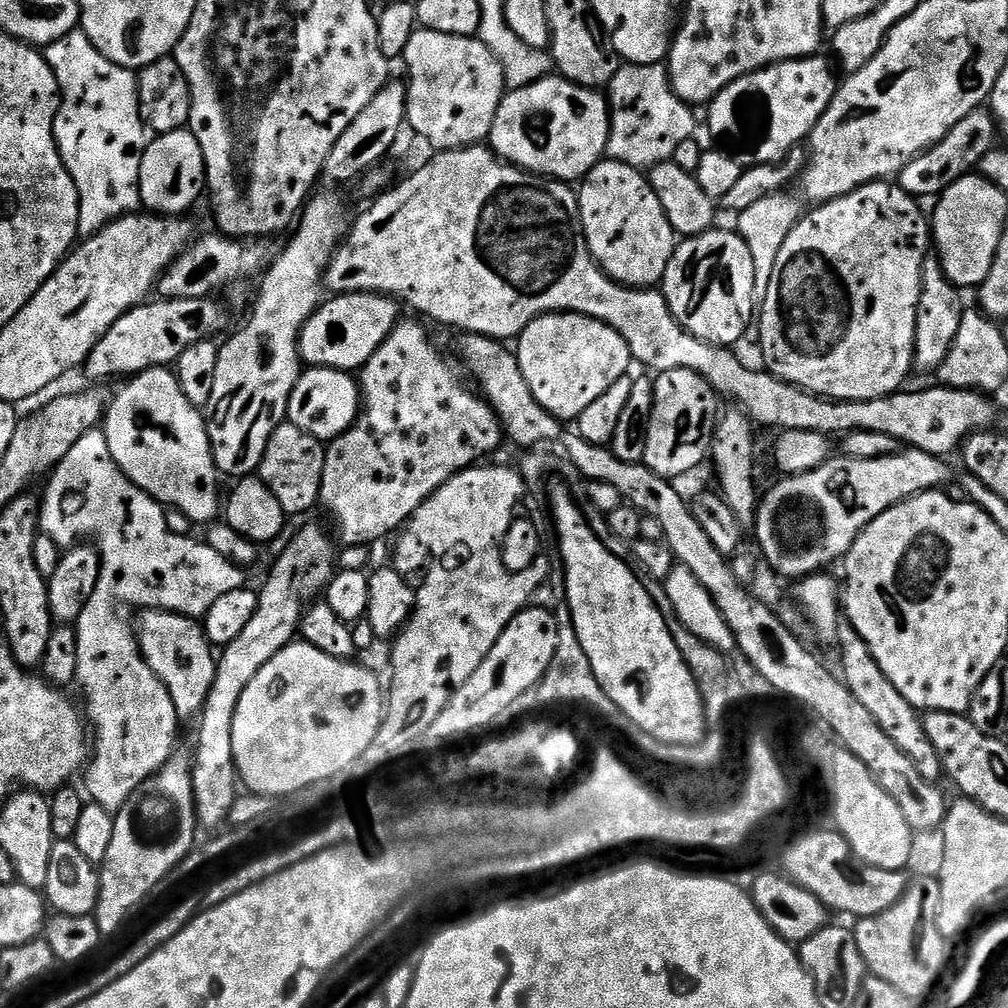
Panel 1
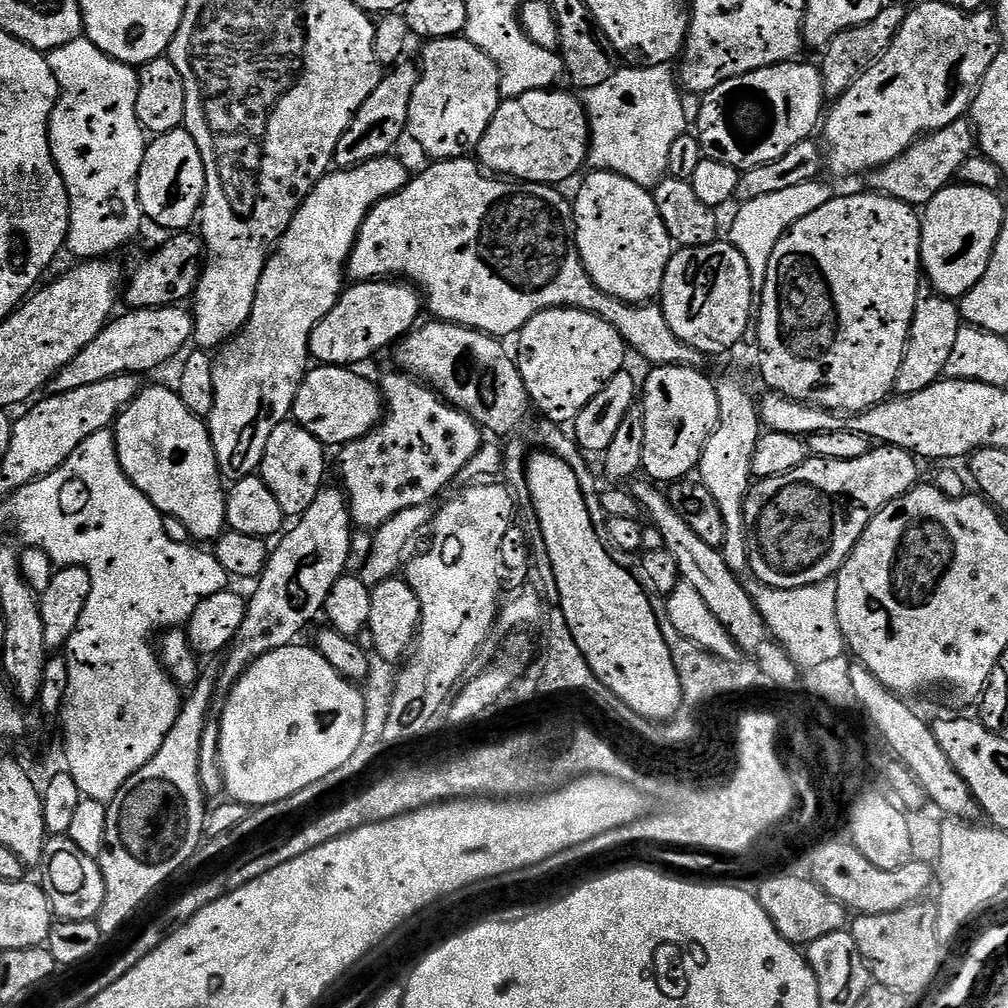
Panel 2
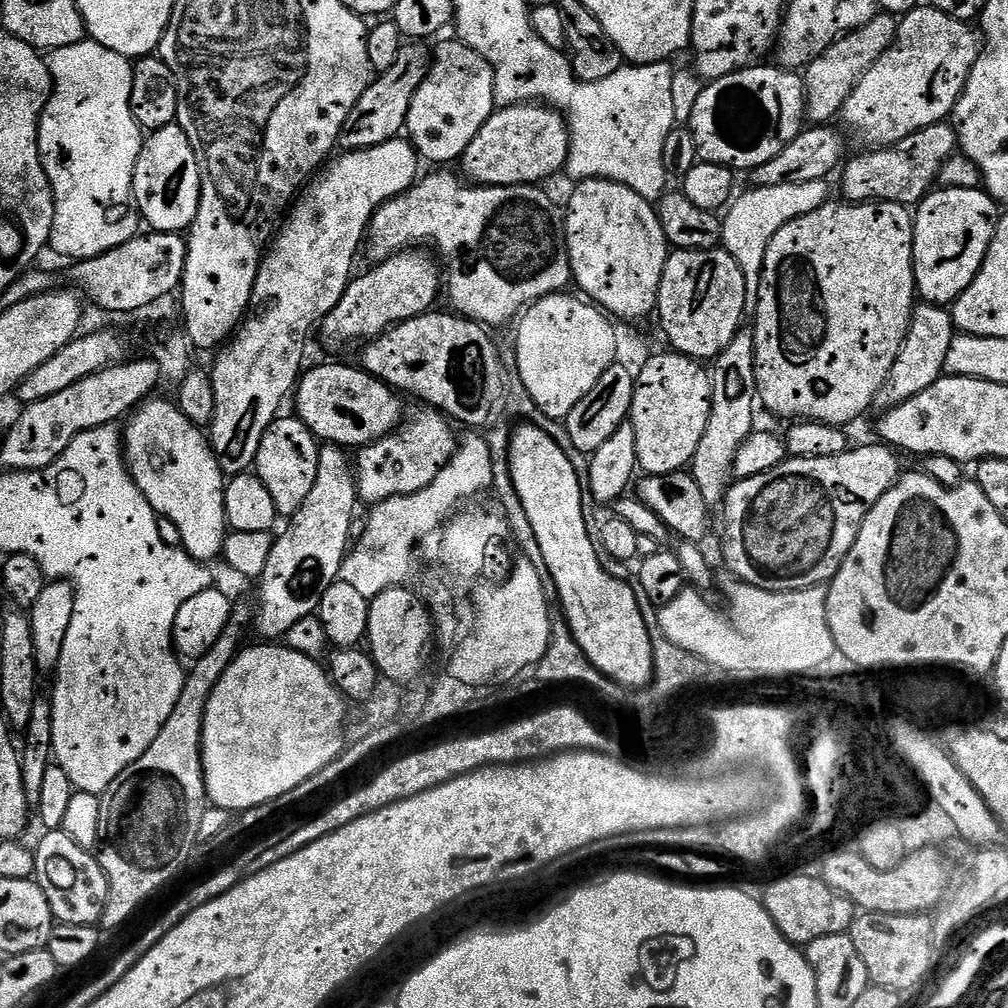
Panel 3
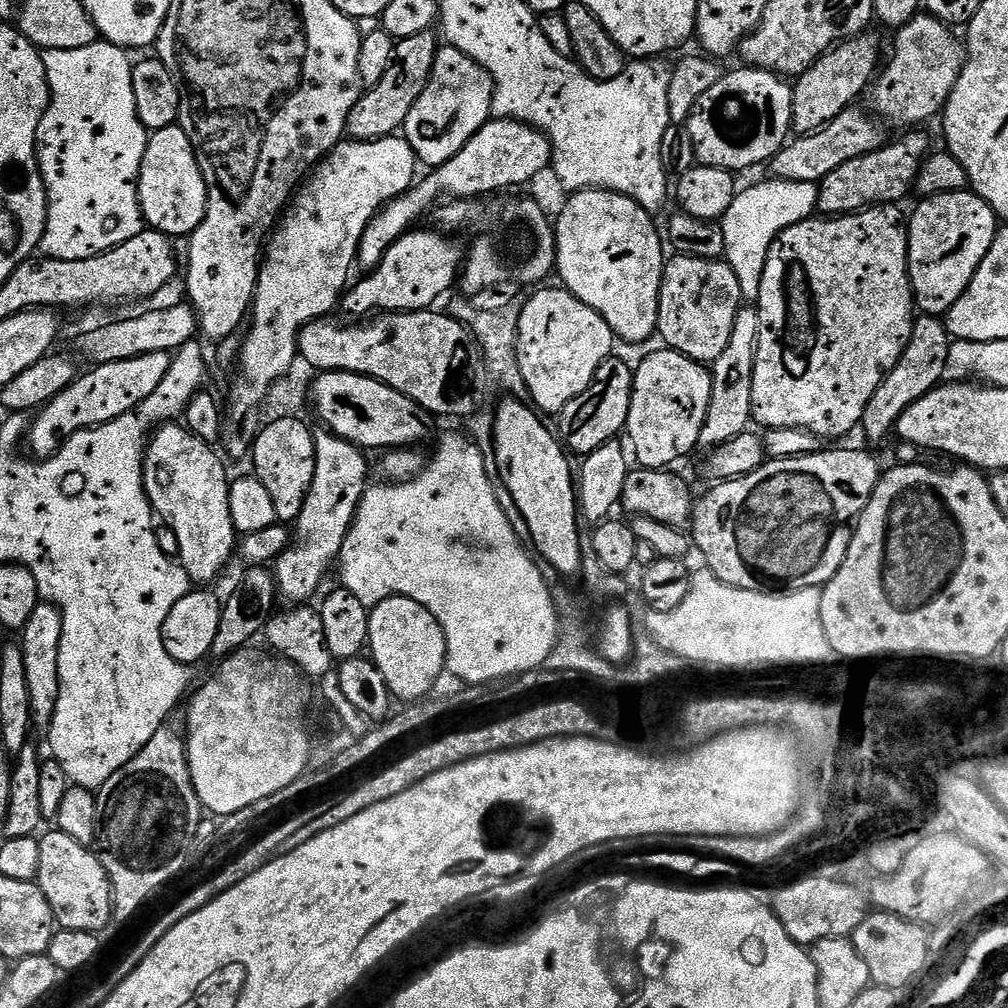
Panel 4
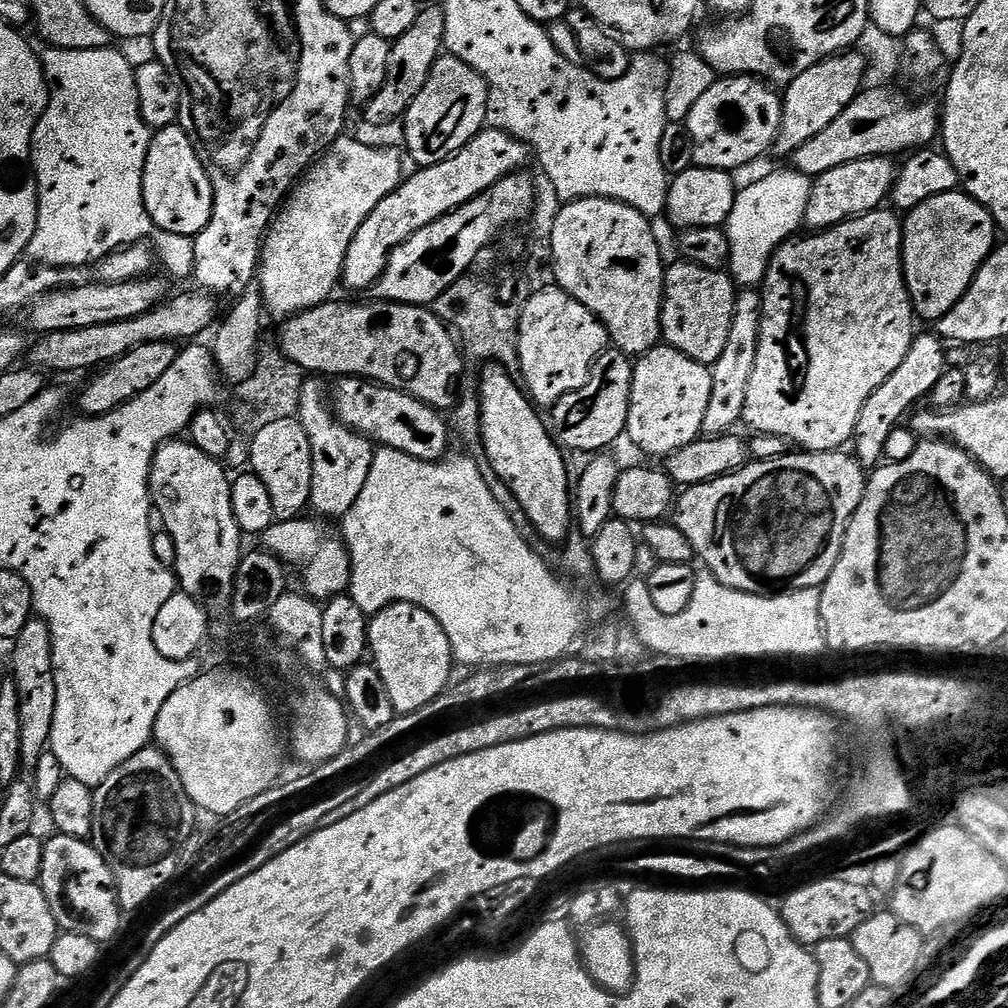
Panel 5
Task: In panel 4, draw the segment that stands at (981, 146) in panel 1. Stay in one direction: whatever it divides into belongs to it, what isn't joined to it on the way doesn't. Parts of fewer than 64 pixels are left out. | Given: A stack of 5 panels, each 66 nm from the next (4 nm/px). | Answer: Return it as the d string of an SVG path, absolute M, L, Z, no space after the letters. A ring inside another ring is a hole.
M924 130L909 131L912 133L905 140L900 140L897 144L885 143L870 154L862 154L838 166L838 170L826 174L826 178L818 185L817 209L825 217L847 216L863 212L865 208L900 202L908 191L913 191L920 166L930 152L928 136L920 131Z

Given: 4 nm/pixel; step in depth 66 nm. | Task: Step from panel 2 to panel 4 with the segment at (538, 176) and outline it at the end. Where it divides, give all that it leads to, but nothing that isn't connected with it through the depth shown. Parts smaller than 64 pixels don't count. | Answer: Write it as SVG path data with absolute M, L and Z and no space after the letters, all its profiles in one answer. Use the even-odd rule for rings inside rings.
M489 119L487 124L484 124L473 134L470 142L466 142L466 146L462 146L462 150L458 154L454 154L454 158L450 158L445 164L435 165L429 171L432 173L425 180L423 178L417 179L408 191L391 200L376 213L376 217L368 223L368 228L364 231L364 237L360 243L358 253L359 267L364 267L364 270L377 268L382 262L386 250L390 250L390 246L396 240L399 240L405 232L409 231L413 226L419 225L416 223L428 211L429 215L445 198L452 197L471 201L473 198L476 198L472 196L484 196L487 192L500 192L503 188L510 187L511 184L528 184L543 168L547 169L551 163L552 144L543 132L539 132L539 130L533 128L530 124L523 124L520 120Z

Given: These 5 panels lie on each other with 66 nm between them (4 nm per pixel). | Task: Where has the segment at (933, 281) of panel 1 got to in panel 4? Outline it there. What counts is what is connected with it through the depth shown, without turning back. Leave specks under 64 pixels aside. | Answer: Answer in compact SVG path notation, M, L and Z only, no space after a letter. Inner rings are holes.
M927 314L915 317L902 358L888 371L878 390L874 390L874 398L870 398L866 406L862 432L864 428L865 434L872 440L884 440L888 435L890 437L893 435L898 418L902 418L904 411L914 406L918 398L922 398L944 380L949 343L950 337L948 331L944 329L941 317Z

